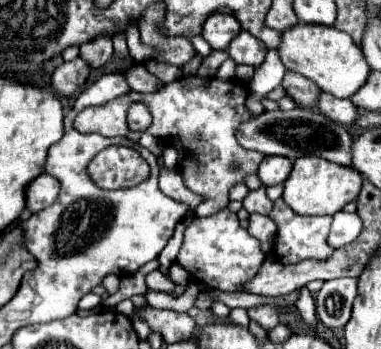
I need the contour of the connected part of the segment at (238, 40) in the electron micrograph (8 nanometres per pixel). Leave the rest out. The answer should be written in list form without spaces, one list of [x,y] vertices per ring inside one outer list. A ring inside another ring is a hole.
[[[242,31],[238,37],[234,37],[226,51],[236,63],[254,65],[254,67],[258,67],[268,53],[266,45],[260,39],[256,39],[254,35],[250,35],[248,31]]]

